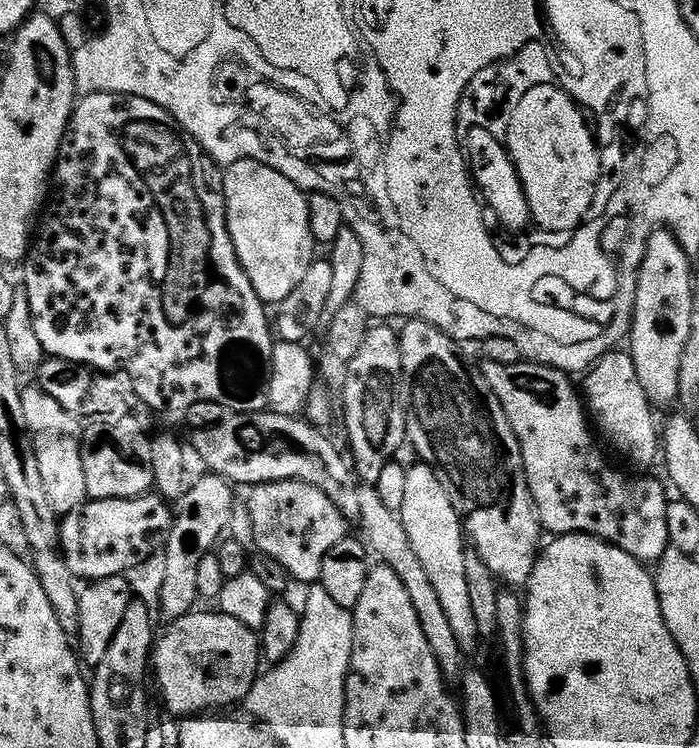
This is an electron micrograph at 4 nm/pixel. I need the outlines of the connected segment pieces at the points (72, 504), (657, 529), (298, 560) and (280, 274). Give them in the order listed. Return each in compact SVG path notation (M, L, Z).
M38 386L25 387L22 391L22 411L26 413L26 426L32 436L32 445L38 458L38 471L46 486L46 498L54 506L57 514L83 509L89 499L86 490L86 474L82 470L82 424L77 417L71 416L50 394Z
M484 360L481 365L478 371L498 398L520 443L524 480L532 495L532 504L536 508L536 519L540 521L541 529L545 533L552 532L553 537L577 534L597 536L599 540L621 548L640 564L659 564L670 547L666 526L666 510L670 496L664 493L665 485L660 485L648 476L627 476L616 468L607 468L600 461L600 448L592 437L593 429L590 427L577 385L575 388L565 373L559 372L557 368L547 368L545 364L521 362L514 366L502 366L498 362Z
M301 480L257 484L249 492L252 493L248 496L248 524L261 554L285 568L294 579L307 586L315 585L322 574L326 554L330 554L338 542L349 539L349 521L322 490Z
M233 160L223 169L222 183L228 233L234 242L238 262L250 278L258 298L265 305L281 304L294 291L294 286L302 282L306 270L310 270L312 261L318 256L318 245L311 236L308 196L303 188L290 182L290 178L286 178L286 174L282 174L279 167L271 168L257 160Z

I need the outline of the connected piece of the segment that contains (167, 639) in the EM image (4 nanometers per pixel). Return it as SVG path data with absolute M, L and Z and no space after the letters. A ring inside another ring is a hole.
M193 610L188 615L171 621L161 636L159 633L150 657L155 687L156 684L160 687L161 698L179 718L192 718L209 710L220 710L216 708L224 708L227 704L236 704L239 700L240 703L247 701L248 692L261 671L261 637L253 629L238 622L238 618L230 618L219 610L200 611Z

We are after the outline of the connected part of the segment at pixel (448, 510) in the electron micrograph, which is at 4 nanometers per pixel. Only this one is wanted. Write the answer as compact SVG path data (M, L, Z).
M416 462L416 465L408 468L406 494L398 515L406 530L406 538L410 538L410 546L414 546L414 554L418 554L418 562L422 562L422 567L426 569L426 575L430 577L434 591L442 602L442 611L458 638L458 646L465 654L472 654L476 644L478 645L479 632L465 579L464 525L450 502L450 494L446 494L442 482L438 482L438 474L434 474L429 464Z

